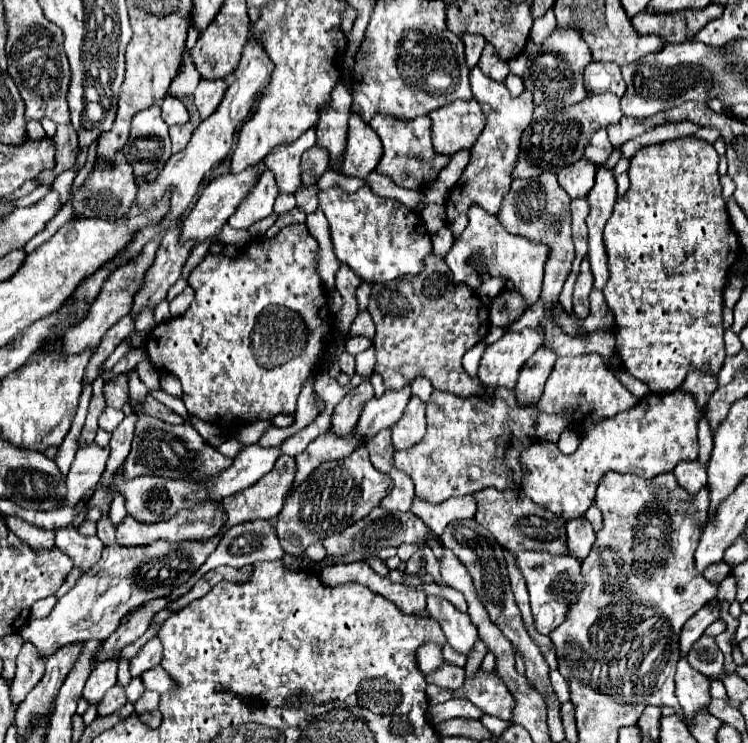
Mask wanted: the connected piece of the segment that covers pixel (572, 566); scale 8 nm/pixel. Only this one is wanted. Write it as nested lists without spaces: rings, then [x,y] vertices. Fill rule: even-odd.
[[[522,551],[518,553],[516,561],[528,583],[536,629],[542,635],[550,635],[566,619],[570,603],[576,603],[584,589],[580,563],[568,555],[548,555],[548,553],[536,553],[536,551]]]

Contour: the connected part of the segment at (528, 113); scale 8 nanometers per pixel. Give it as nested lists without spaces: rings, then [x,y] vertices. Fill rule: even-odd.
[[[474,67],[470,71],[470,85],[472,85],[472,95],[480,103],[484,115],[486,115],[486,127],[480,133],[478,141],[470,149],[470,161],[456,183],[456,187],[450,193],[450,201],[446,203],[446,223],[452,229],[454,239],[466,229],[468,225],[468,209],[472,205],[484,207],[490,215],[498,215],[502,199],[508,193],[508,187],[512,183],[512,167],[516,165],[516,155],[520,153],[520,135],[524,127],[532,121],[532,95],[524,91],[520,97],[512,99],[506,85],[498,83],[494,79],[488,79],[480,67]]]

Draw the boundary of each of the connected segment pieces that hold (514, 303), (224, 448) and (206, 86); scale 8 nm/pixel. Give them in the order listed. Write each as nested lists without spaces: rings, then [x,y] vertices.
[[[506,289],[490,305],[490,323],[494,327],[508,327],[508,323],[514,323],[526,309],[526,299],[518,291]]]
[[[228,439],[228,441],[224,441],[224,443],[220,445],[220,453],[228,455],[228,457],[236,457],[240,449],[244,449],[244,445],[242,445],[240,441],[236,441],[236,439]]]
[[[202,79],[198,83],[196,93],[194,93],[194,103],[198,107],[200,119],[206,119],[208,115],[212,115],[212,111],[216,111],[216,107],[220,105],[226,89],[228,89],[228,85],[224,83],[224,79],[216,79],[216,81]]]

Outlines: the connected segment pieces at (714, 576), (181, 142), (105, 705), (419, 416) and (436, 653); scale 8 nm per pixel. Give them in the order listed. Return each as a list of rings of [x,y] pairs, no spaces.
[[[720,561],[714,565],[708,565],[708,569],[704,569],[704,577],[710,581],[722,582],[727,575],[732,573],[732,569],[724,561]]]
[[[188,121],[184,125],[176,125],[176,127],[170,127],[170,139],[172,139],[172,155],[182,151],[190,137],[192,137],[192,131],[194,131],[194,125]]]
[[[114,685],[112,689],[106,691],[104,699],[98,703],[98,715],[110,715],[110,711],[118,711],[126,703],[126,693],[122,685]]]
[[[412,397],[404,409],[402,419],[392,425],[392,445],[396,449],[408,449],[418,443],[426,431],[426,403],[420,397]]]
[[[424,643],[424,645],[418,647],[418,651],[416,651],[416,661],[418,661],[422,673],[432,673],[432,671],[436,671],[436,669],[442,665],[442,661],[444,661],[440,645],[438,645],[438,643]]]

